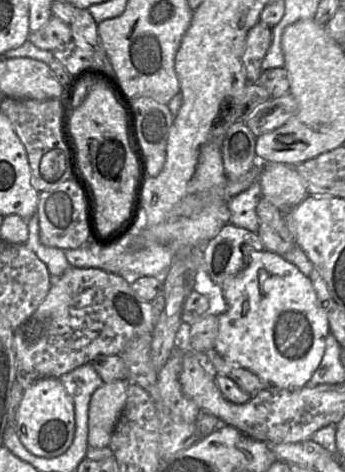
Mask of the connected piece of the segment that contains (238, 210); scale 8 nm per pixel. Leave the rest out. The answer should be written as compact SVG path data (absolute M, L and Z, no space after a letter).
M259 181L233 197L228 205L231 212L230 223L236 227L258 233L259 219L256 207L262 197L262 188Z

